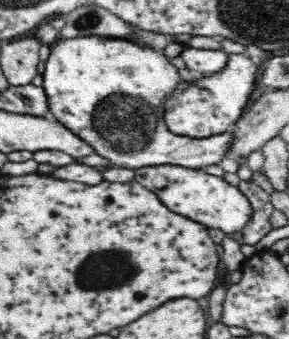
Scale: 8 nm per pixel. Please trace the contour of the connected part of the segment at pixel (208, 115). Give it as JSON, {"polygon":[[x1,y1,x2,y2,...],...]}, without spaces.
{"polygon":[[228,54,227,63,221,72,214,75,204,76,198,82,188,84,182,92,178,86,178,90,172,94,172,98,165,102,166,124,170,128,170,132,178,136,190,137,195,139,208,138,210,136,219,135,230,130,230,126,234,126,234,122,244,114,244,108,248,104,248,98,254,90,254,83,258,78,258,65,256,65,249,57,241,54]]}

